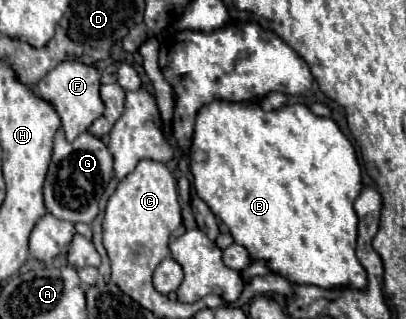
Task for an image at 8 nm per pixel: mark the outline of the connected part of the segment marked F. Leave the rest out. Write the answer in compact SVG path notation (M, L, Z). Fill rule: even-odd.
M62 62L58 64L52 72L48 72L38 84L38 96L42 96L44 100L48 100L56 112L60 114L62 120L62 128L66 132L66 138L72 142L78 134L86 132L88 126L102 116L104 112L104 104L100 98L100 72L92 66L92 64L84 64L84 62Z

